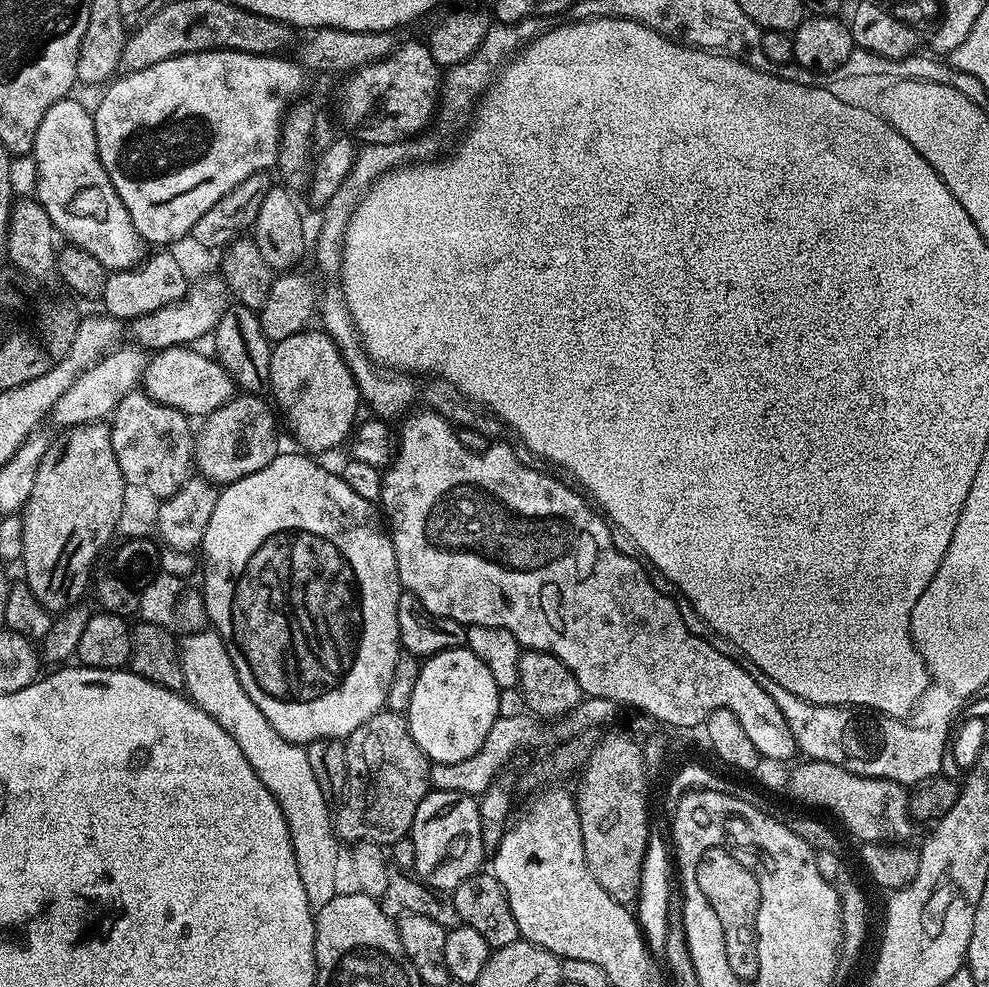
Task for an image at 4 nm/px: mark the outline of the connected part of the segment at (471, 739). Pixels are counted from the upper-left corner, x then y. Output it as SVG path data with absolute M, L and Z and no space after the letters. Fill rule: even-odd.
M467 646L439 652L420 665L406 713L408 729L432 764L462 762L462 758L470 758L486 742L490 726L494 726L502 712L500 696L502 689L494 682L490 670Z

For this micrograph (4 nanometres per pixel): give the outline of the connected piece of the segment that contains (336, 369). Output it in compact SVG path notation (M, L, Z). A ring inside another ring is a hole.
M304 329L273 345L269 384L283 425L285 422L297 445L310 454L326 452L345 441L357 421L362 402L340 348L327 332L314 329Z

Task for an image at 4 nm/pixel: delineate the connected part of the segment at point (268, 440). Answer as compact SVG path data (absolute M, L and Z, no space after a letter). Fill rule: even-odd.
M236 394L233 395L231 400L227 400L223 406L221 406L218 410L214 410L208 415L208 417L203 421L204 429L201 432L198 432L198 435L195 437L195 449L194 449L194 462L198 468L199 473L206 477L206 479L212 481L213 484L217 486L227 486L229 484L233 484L234 482L238 482L242 478L248 477L252 473L257 473L258 470L264 469L266 466L270 464L274 460L276 456L280 453L280 446L278 446L278 432L276 430L276 422L278 426L278 420L273 412L273 409L269 408L269 406L262 400L263 397L260 397L256 394Z

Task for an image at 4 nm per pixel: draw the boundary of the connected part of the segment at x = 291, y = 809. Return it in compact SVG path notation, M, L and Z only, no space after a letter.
M214 630L207 631L179 637L183 691L193 704L213 716L222 730L231 734L234 742L238 742L238 750L246 754L246 762L254 766L258 778L262 778L262 784L274 794L288 823L294 858L298 862L298 875L302 878L302 887L306 889L306 902L310 902L314 910L319 910L330 902L330 898L338 895L336 875L340 872L341 845L338 843L330 802L314 778L307 747L282 738L282 734L270 726L266 714L262 714L262 710L250 702L250 694L242 690L242 682L238 682L234 662L230 662L230 654L222 638Z

